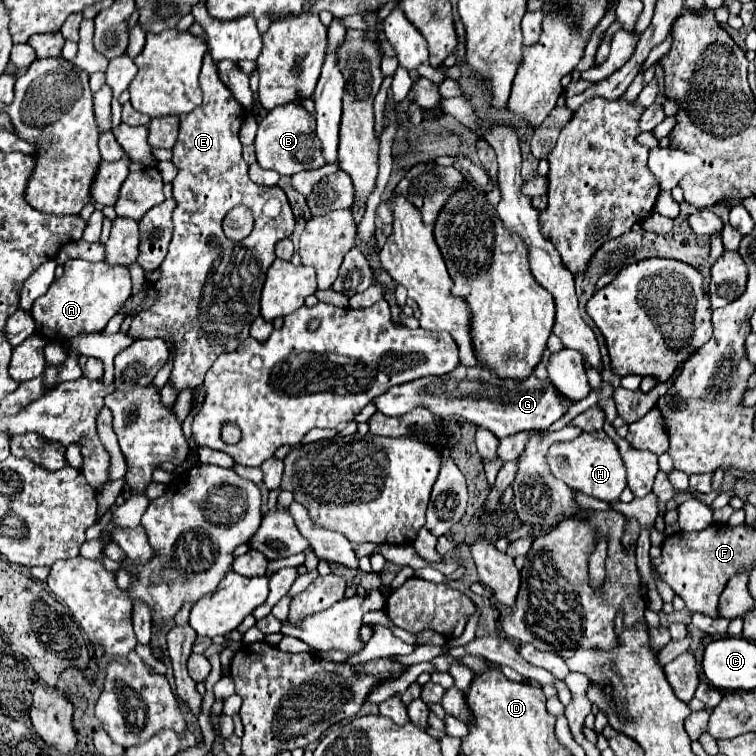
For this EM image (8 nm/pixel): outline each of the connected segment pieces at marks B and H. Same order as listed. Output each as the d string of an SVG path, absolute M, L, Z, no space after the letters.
M279 105L259 121L259 131L255 137L257 163L263 169L273 169L281 175L295 175L305 169L317 169L325 165L321 155L321 143L315 135L315 115L309 113L303 105Z
M605 431L581 433L577 439L553 443L547 451L547 465L551 473L563 483L567 483L571 489L591 495L595 499L617 501L623 489L627 487L625 467L623 467L619 449Z

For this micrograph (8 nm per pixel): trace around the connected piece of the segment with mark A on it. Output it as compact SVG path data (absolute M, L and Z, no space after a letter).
M69 259L65 263L63 277L55 281L49 291L33 303L31 313L37 323L37 333L47 337L49 341L63 341L77 335L79 331L102 331L129 295L131 277L127 267L109 265L105 261L93 263L85 259Z

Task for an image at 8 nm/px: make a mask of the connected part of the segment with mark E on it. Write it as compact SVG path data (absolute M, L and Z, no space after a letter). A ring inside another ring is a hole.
M205 53L203 69L199 75L203 89L203 105L189 115L181 115L179 139L173 147L173 163L179 169L179 175L173 179L173 197L177 207L173 211L173 241L169 253L161 263L161 277L153 285L157 299L151 307L143 309L133 317L129 335L133 339L163 339L173 347L173 371L169 385L175 393L183 389L193 389L203 383L205 373L221 353L235 351L243 339L249 337L249 327L259 315L259 297L265 283L265 273L275 261L275 243L289 237L295 227L295 217L289 205L289 199L281 187L261 187L249 179L249 165L241 157L239 129L243 125L243 107L233 97L229 87L219 77L219 65L213 61L211 53ZM237 205L253 209L255 227L253 233L239 243L233 243L225 237L221 221Z

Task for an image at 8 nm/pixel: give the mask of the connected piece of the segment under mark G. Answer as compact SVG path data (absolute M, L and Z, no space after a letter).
M459 365L455 371L447 373L443 379L439 377L439 391L437 391L435 377L423 377L385 391L381 397L375 399L375 405L377 405L377 411L391 417L405 415L419 405L429 409L439 419L445 419L449 415L459 415L475 423L477 427L489 429L499 439L503 439L525 429L547 429L553 421L563 417L569 411L569 407L575 405L575 401L561 395L553 383L537 379L535 375L515 383L509 379L499 379L481 367Z

